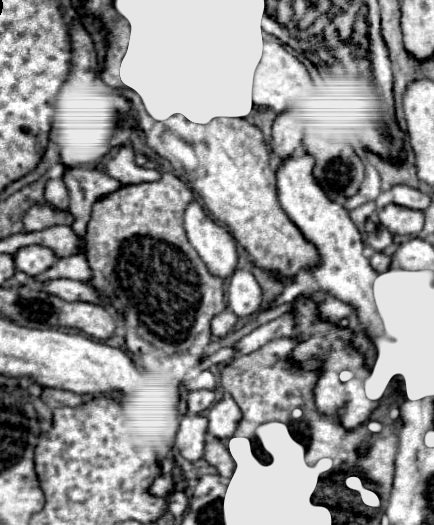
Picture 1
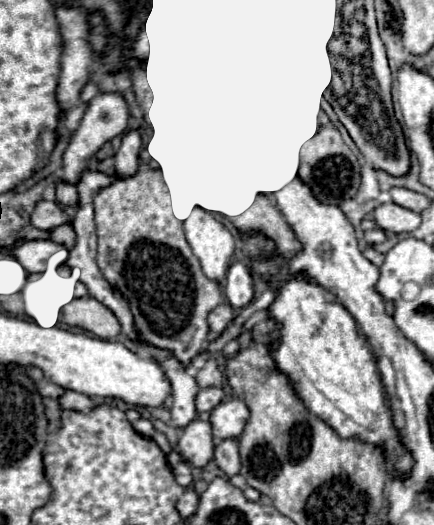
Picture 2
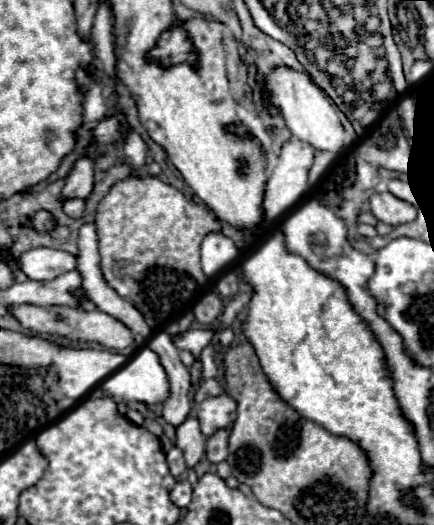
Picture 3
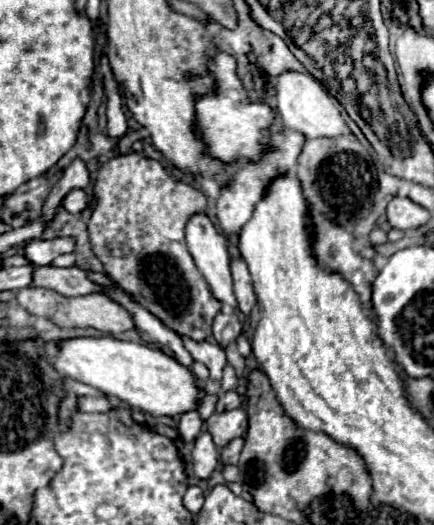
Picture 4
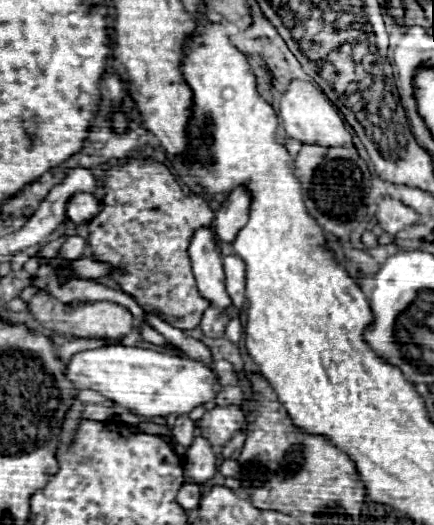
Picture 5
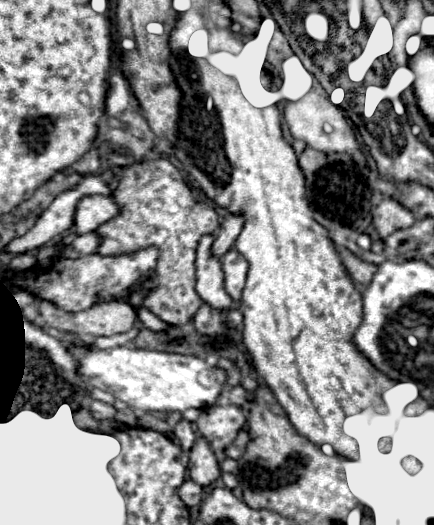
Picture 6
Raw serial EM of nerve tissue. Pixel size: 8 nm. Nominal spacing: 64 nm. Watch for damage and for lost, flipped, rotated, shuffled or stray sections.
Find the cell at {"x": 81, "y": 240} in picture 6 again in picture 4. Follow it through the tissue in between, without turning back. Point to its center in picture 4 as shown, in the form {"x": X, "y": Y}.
{"x": 40, "y": 252}

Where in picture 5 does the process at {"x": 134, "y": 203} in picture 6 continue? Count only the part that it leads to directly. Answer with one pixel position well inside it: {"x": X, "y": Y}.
{"x": 145, "y": 231}

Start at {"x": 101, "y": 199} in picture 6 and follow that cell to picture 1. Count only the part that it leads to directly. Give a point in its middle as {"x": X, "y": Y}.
{"x": 56, "y": 192}

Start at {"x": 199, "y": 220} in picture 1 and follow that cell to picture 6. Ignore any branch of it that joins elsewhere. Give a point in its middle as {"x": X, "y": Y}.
{"x": 210, "y": 276}

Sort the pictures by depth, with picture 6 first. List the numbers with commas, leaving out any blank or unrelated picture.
6, 5, 4, 3, 2, 1

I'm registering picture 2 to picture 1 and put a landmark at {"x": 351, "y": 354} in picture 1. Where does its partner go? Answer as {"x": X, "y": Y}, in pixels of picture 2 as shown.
{"x": 348, "y": 349}

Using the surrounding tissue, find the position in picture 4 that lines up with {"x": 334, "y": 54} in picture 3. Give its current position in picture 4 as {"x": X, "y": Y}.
{"x": 325, "y": 41}

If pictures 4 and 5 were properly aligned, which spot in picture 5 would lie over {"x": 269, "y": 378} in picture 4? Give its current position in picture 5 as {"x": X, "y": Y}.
{"x": 264, "y": 372}

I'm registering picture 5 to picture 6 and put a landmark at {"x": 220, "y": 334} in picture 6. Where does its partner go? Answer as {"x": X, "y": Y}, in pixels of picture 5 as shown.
{"x": 225, "y": 336}

